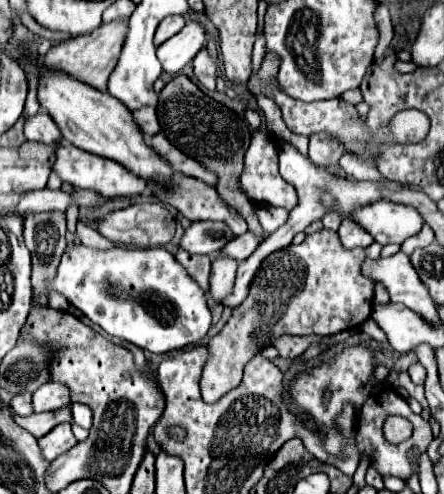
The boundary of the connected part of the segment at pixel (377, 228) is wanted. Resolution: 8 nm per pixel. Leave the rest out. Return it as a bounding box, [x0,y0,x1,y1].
[321,192,423,246]

